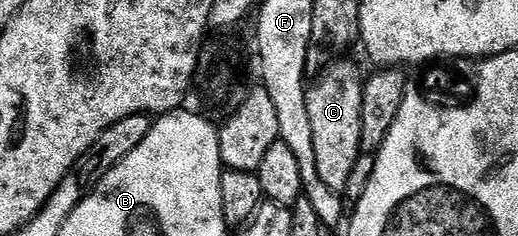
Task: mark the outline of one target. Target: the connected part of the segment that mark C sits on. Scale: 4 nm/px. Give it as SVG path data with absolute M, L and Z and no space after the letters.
M340 57L316 79L316 84L307 88L306 109L310 117L310 130L314 139L315 160L318 176L330 190L343 192L346 181L350 181L350 172L354 161L362 154L362 74L350 60Z

